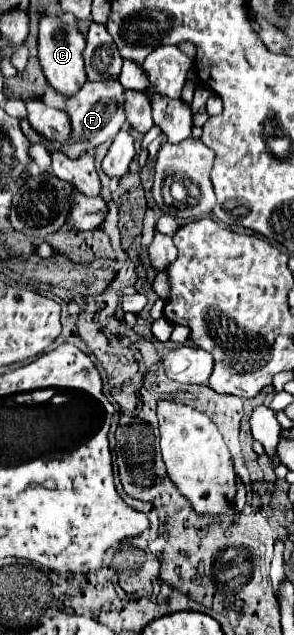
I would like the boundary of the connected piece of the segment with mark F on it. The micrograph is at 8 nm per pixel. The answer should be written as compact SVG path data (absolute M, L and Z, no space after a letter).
M119 77L103 79L103 81L87 81L79 89L79 93L75 93L73 97L67 99L67 113L71 117L71 143L67 143L67 145L59 145L59 143L53 143L49 139L35 135L33 127L25 119L19 119L19 125L31 143L43 141L47 145L47 149L55 147L55 149L61 149L69 157L79 157L81 153L91 151L93 147L107 141L109 137L115 137L117 131L125 125L125 121L127 121L125 119L125 87L119 83Z

